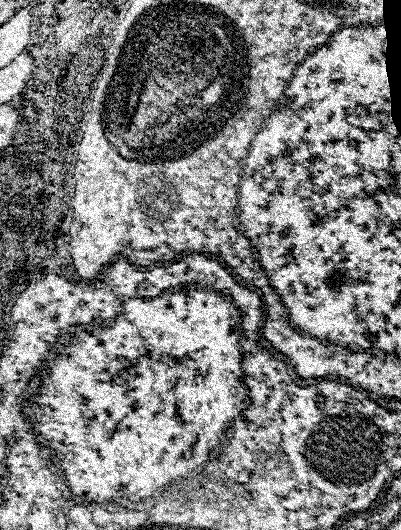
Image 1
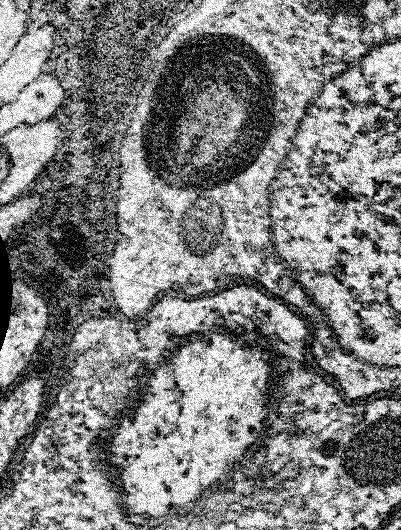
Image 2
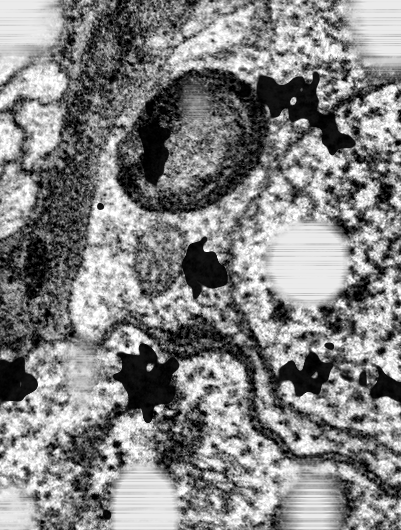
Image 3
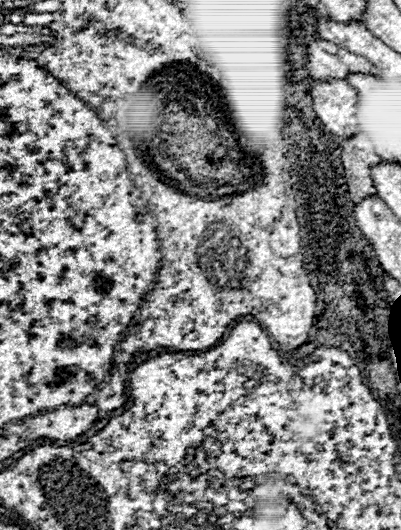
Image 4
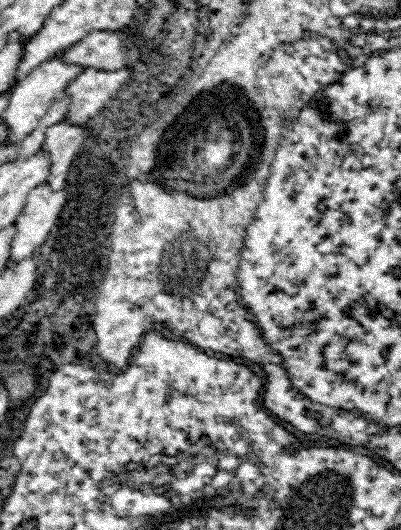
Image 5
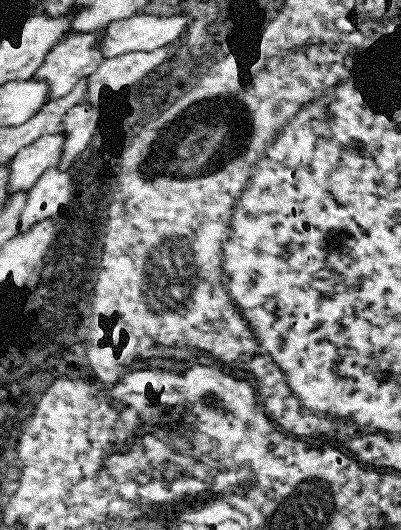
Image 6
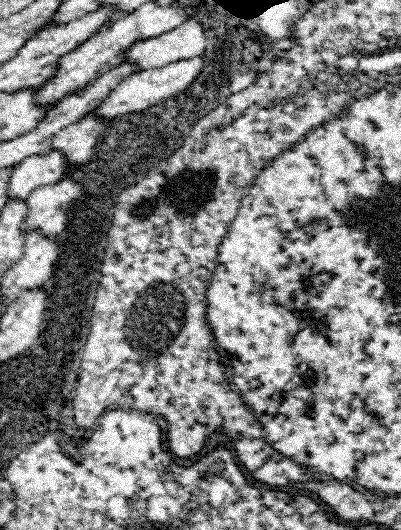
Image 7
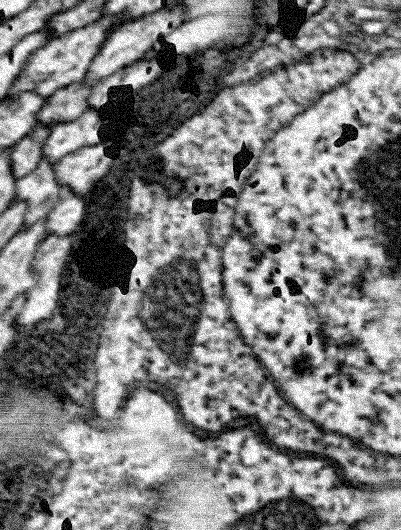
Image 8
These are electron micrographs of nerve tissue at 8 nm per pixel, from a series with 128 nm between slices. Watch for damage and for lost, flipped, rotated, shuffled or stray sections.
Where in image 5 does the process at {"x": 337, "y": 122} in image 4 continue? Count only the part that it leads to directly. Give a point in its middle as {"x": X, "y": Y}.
{"x": 91, "y": 92}

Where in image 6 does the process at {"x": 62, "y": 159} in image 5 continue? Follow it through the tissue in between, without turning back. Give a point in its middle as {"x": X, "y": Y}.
{"x": 81, "y": 121}

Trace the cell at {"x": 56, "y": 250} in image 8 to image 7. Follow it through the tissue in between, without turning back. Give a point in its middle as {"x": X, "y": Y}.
{"x": 21, "y": 327}

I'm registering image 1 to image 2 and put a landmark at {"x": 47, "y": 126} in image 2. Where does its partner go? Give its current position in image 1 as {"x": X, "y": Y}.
{"x": 38, "y": 85}

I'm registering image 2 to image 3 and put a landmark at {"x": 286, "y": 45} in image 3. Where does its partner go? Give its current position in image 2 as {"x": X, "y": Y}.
{"x": 282, "y": 10}

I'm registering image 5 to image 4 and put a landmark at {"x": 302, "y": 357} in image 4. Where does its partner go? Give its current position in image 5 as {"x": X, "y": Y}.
{"x": 104, "y": 354}

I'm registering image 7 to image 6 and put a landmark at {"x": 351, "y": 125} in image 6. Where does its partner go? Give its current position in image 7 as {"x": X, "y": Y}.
{"x": 337, "y": 161}

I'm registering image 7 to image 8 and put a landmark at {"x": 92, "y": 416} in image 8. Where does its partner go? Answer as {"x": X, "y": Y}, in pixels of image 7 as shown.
{"x": 65, "y": 450}

